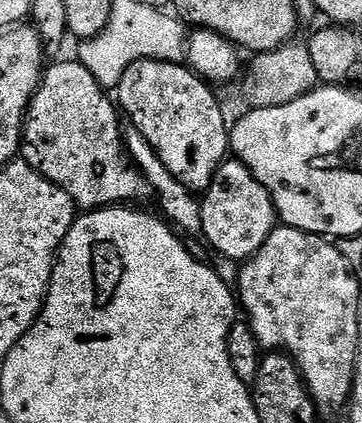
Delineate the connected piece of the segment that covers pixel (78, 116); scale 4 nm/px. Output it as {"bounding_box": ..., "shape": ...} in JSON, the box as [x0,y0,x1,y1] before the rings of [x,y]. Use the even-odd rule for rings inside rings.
{"bounding_box":[22,59,151,212],"shape":[[[74,59],[52,66],[50,63],[27,106],[22,161],[67,192],[83,212],[135,204],[138,198],[150,199],[151,186],[128,158],[125,132],[119,122],[121,114],[116,103],[84,65]]]}

